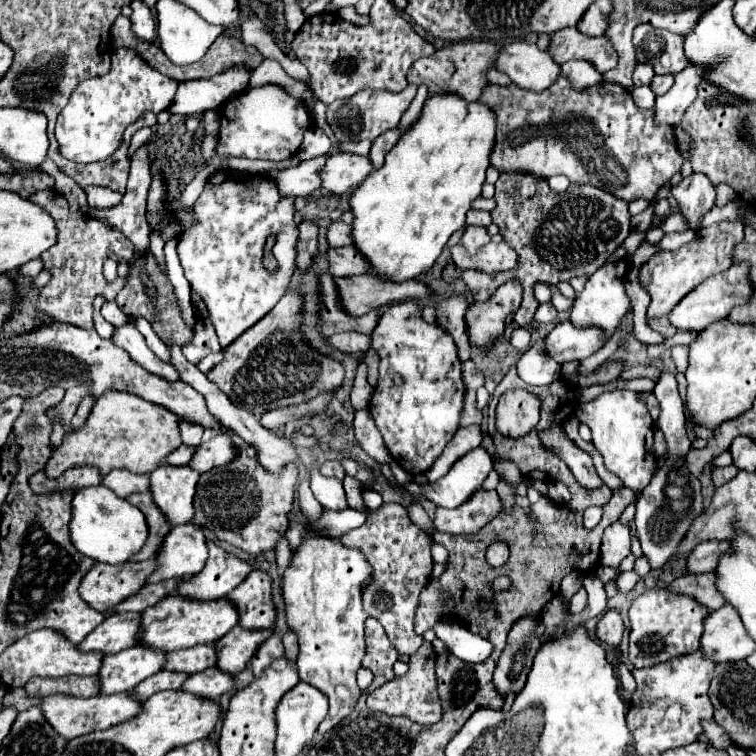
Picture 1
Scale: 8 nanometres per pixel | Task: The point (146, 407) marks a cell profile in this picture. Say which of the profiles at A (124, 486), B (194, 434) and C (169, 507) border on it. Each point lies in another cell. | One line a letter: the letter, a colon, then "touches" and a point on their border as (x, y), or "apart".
A: touches (125, 469)
B: touches (180, 432)
C: touches (155, 469)

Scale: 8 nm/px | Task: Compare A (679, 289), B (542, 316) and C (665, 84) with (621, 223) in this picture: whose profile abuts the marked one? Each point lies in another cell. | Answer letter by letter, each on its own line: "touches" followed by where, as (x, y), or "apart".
A: apart
B: touches (535, 311)
C: apart

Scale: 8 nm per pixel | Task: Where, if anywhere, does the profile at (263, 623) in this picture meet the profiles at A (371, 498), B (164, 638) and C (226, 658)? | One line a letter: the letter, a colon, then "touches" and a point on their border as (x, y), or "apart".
A: apart
B: touches (235, 608)
C: touches (253, 629)

